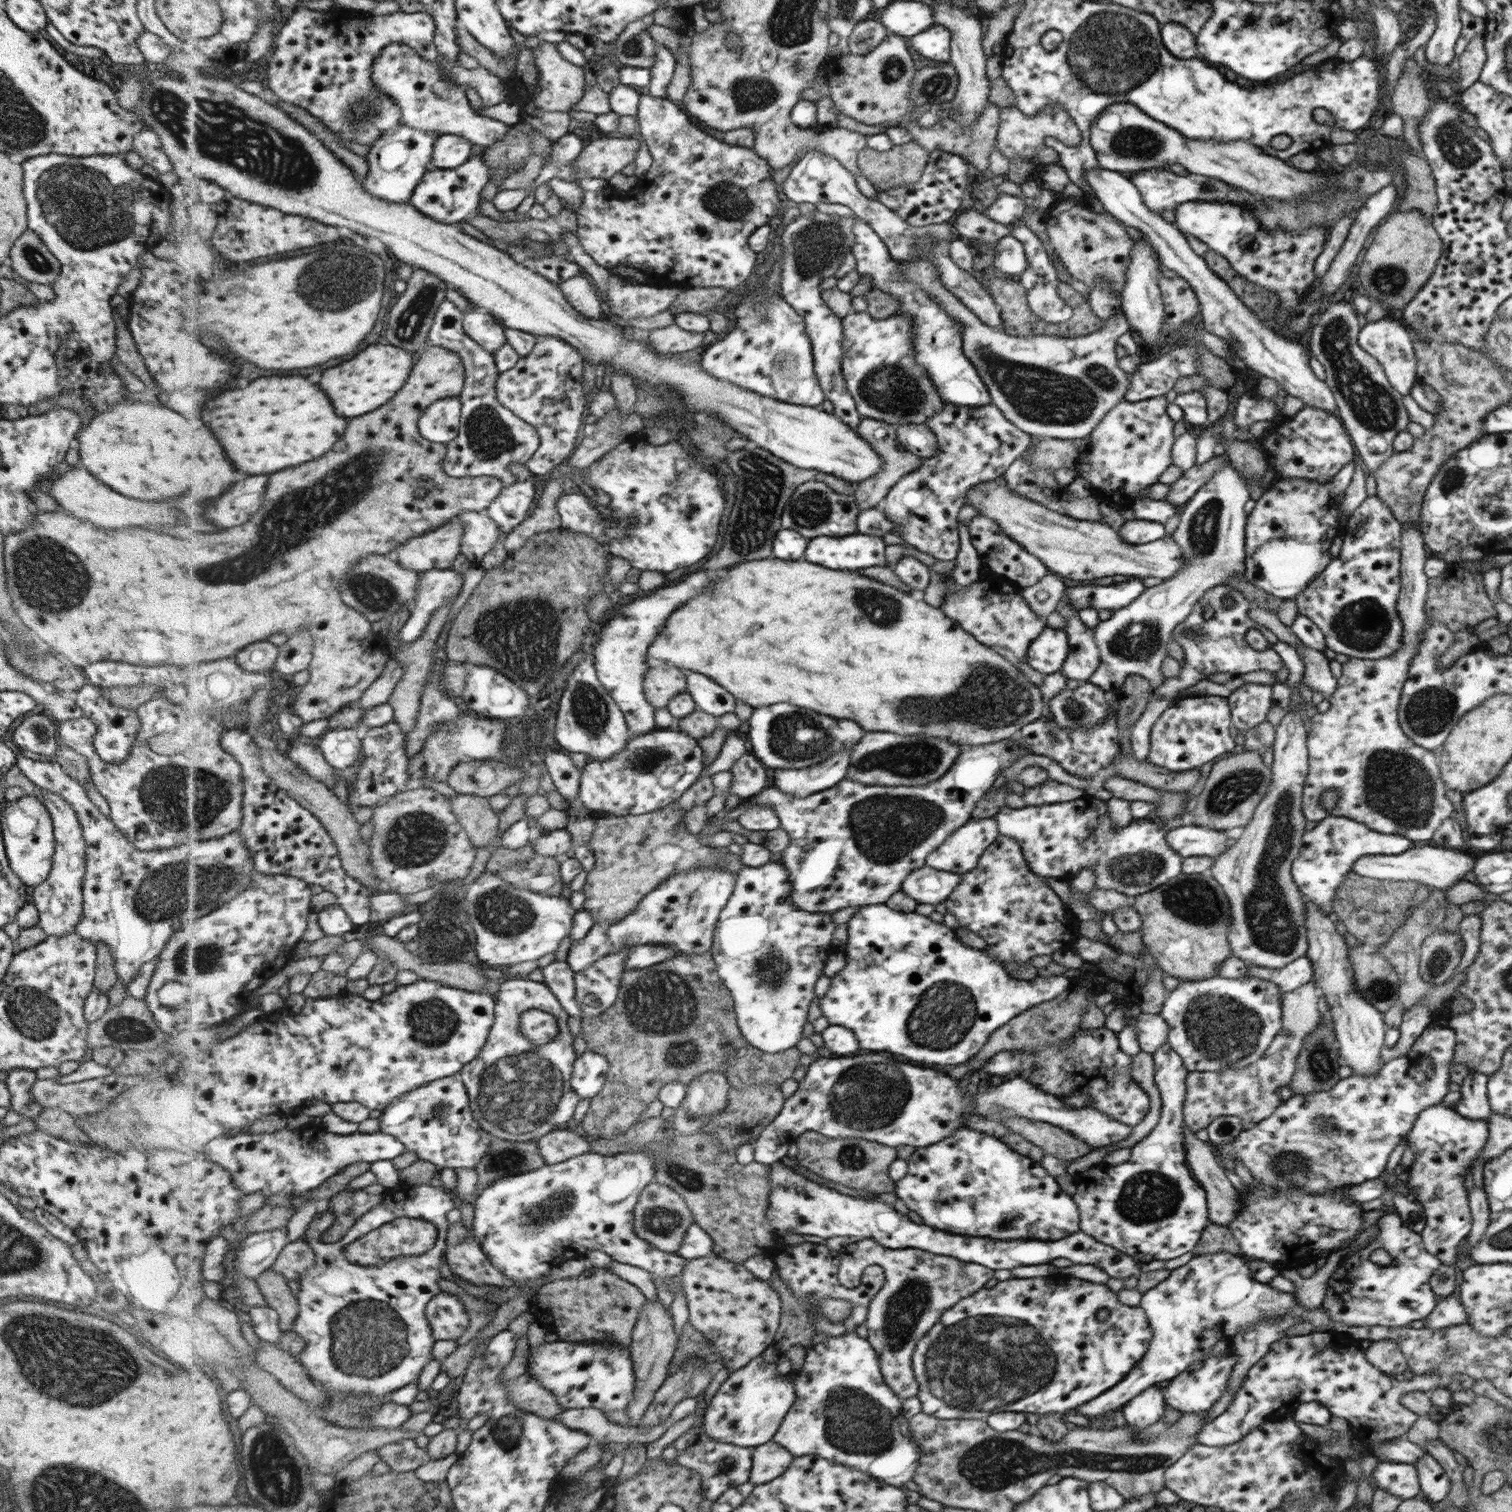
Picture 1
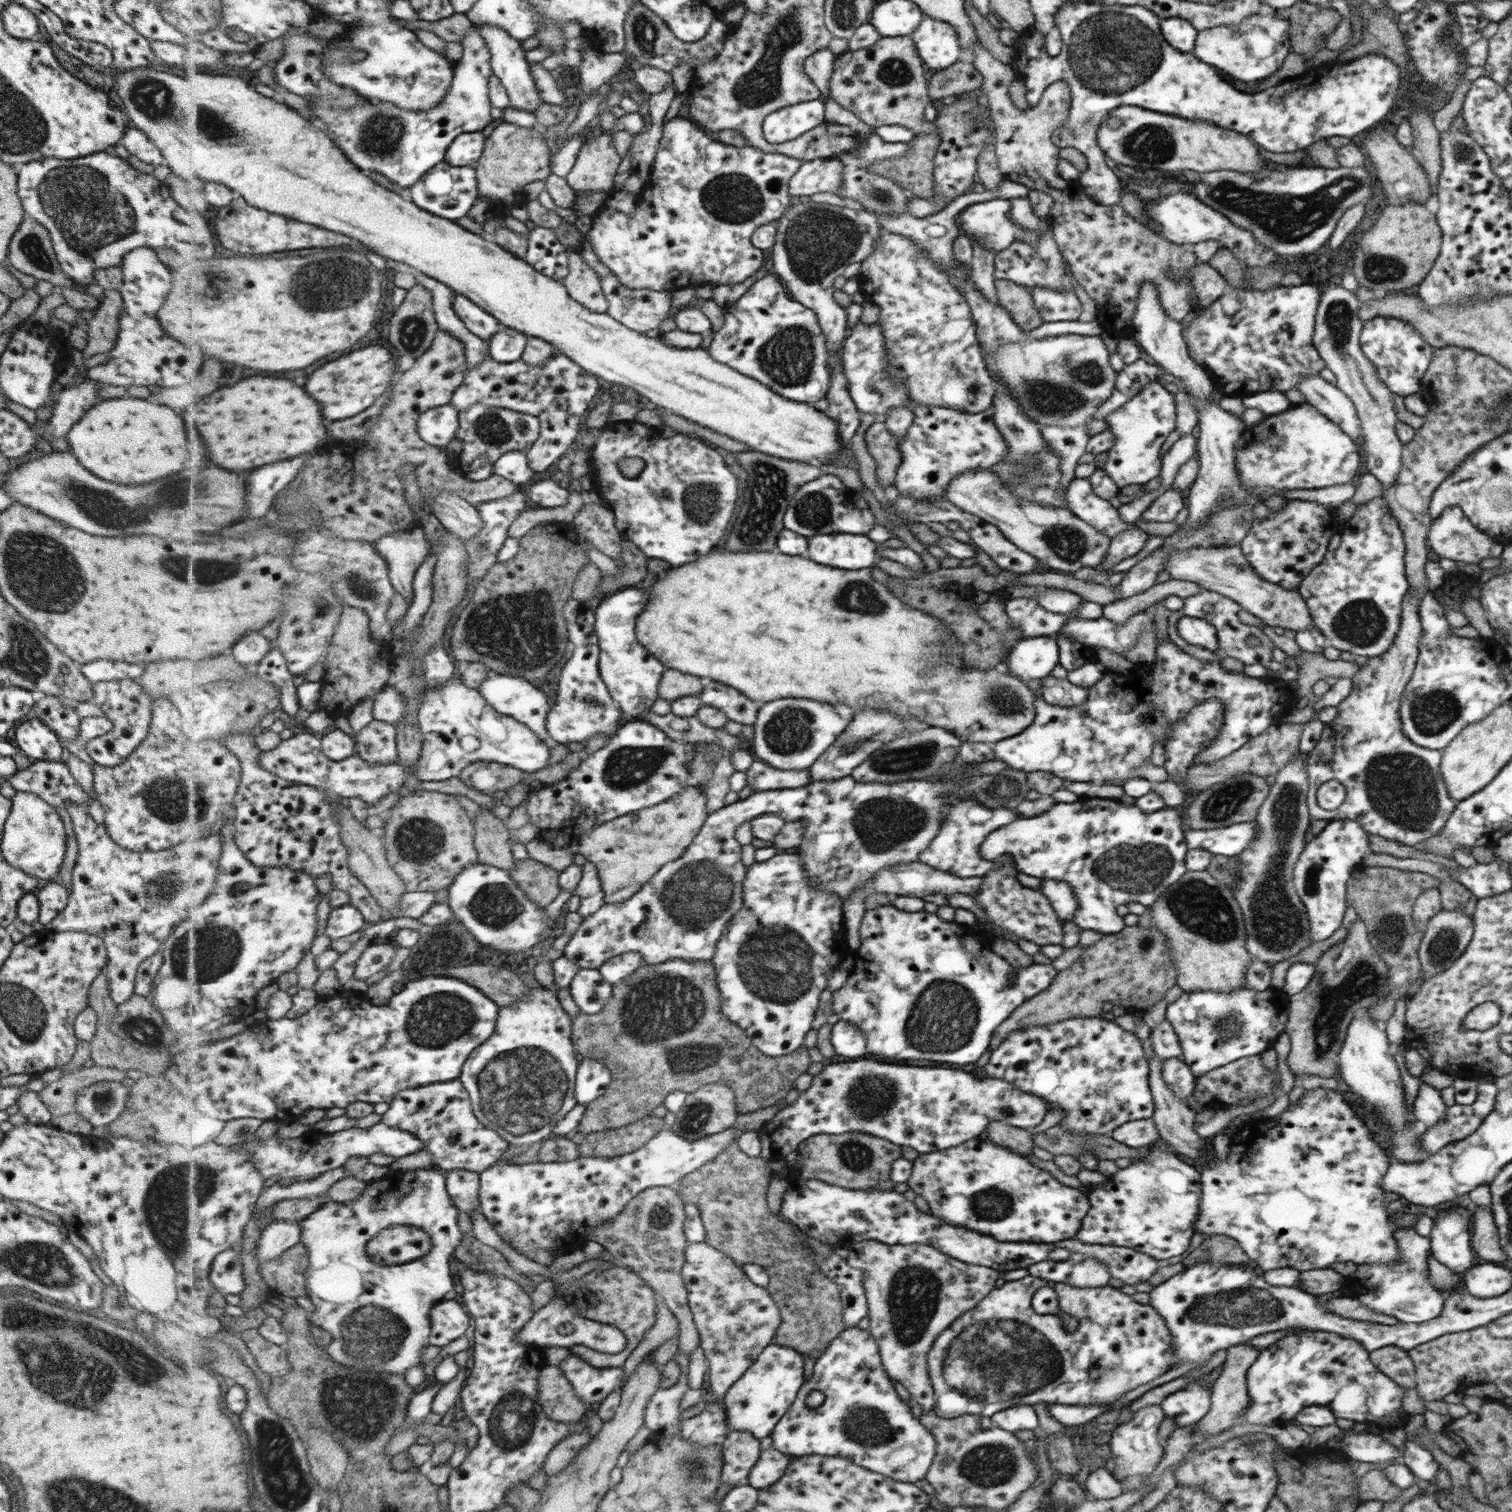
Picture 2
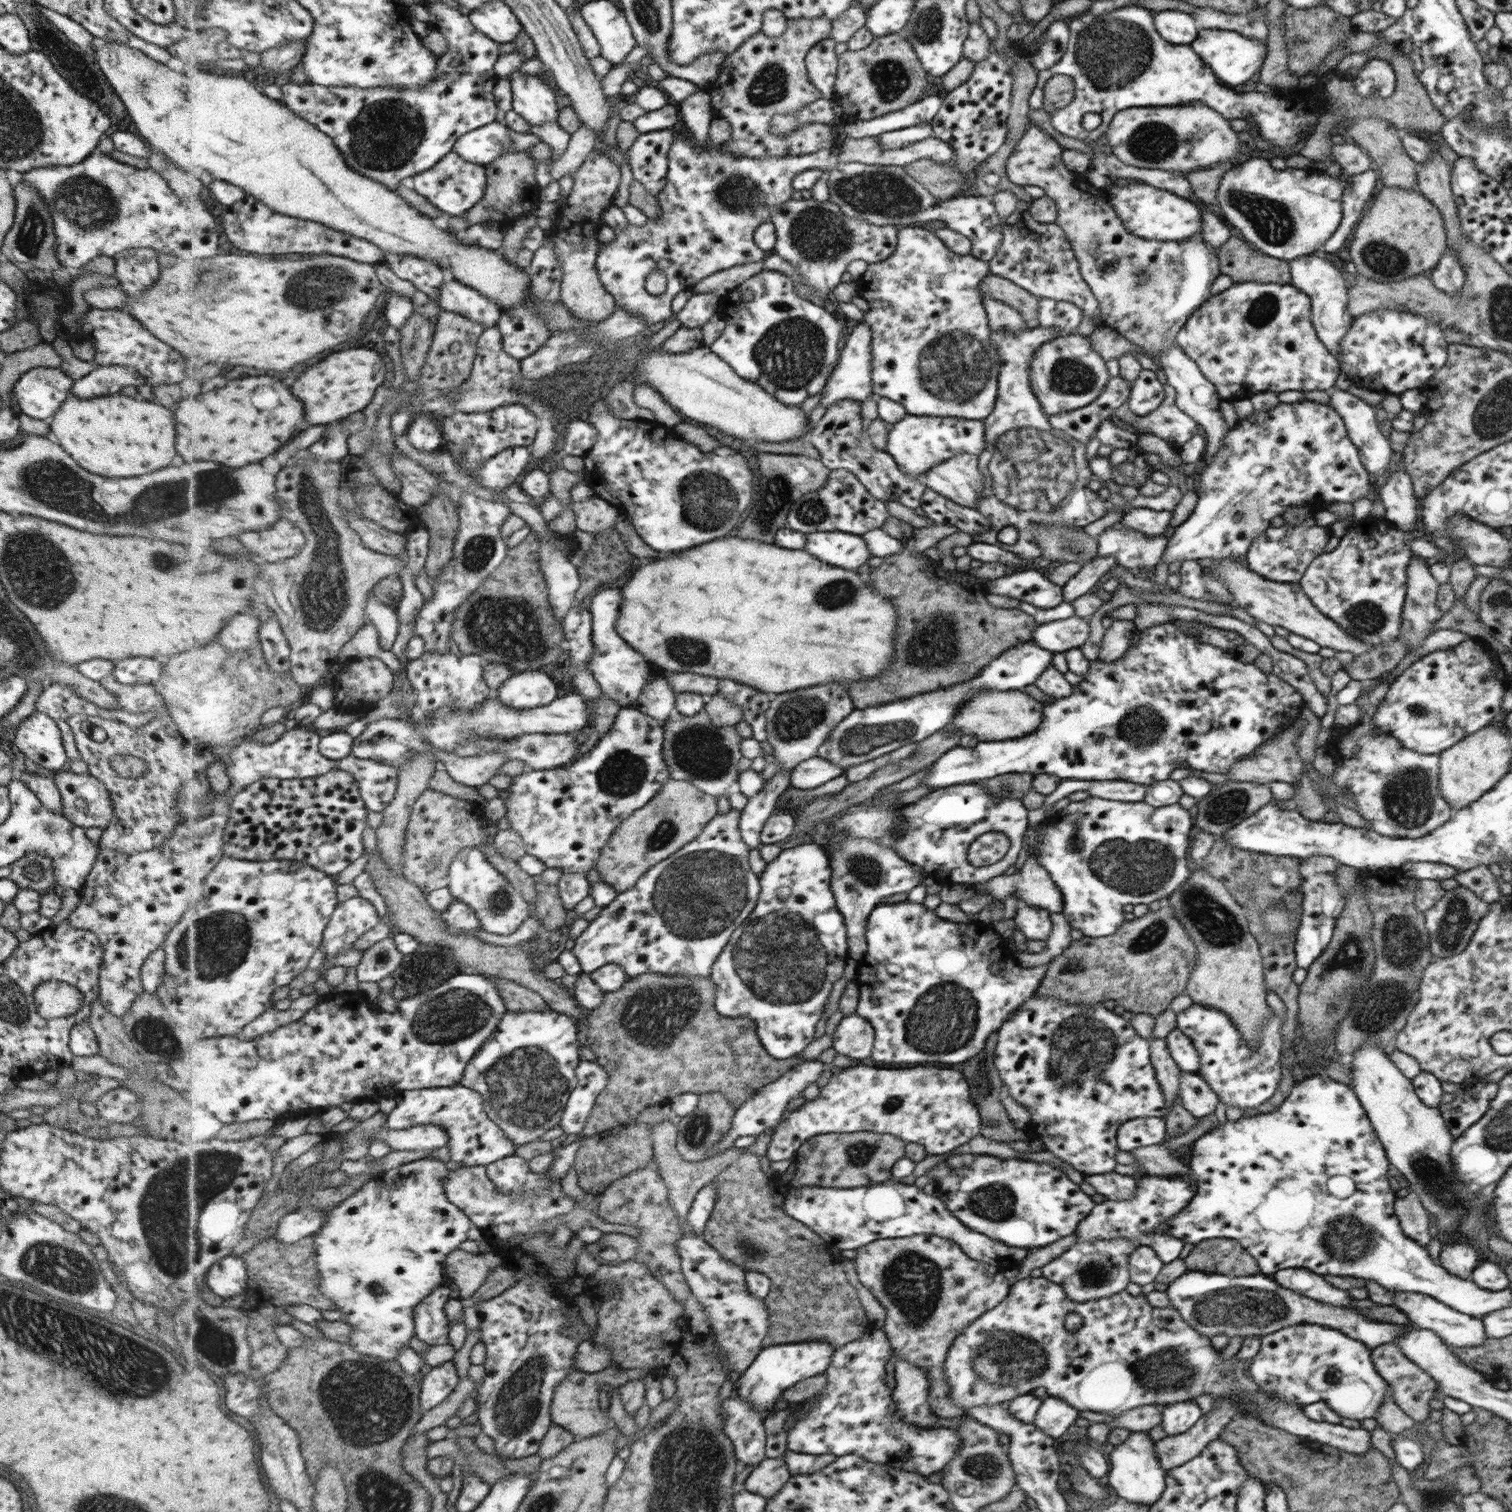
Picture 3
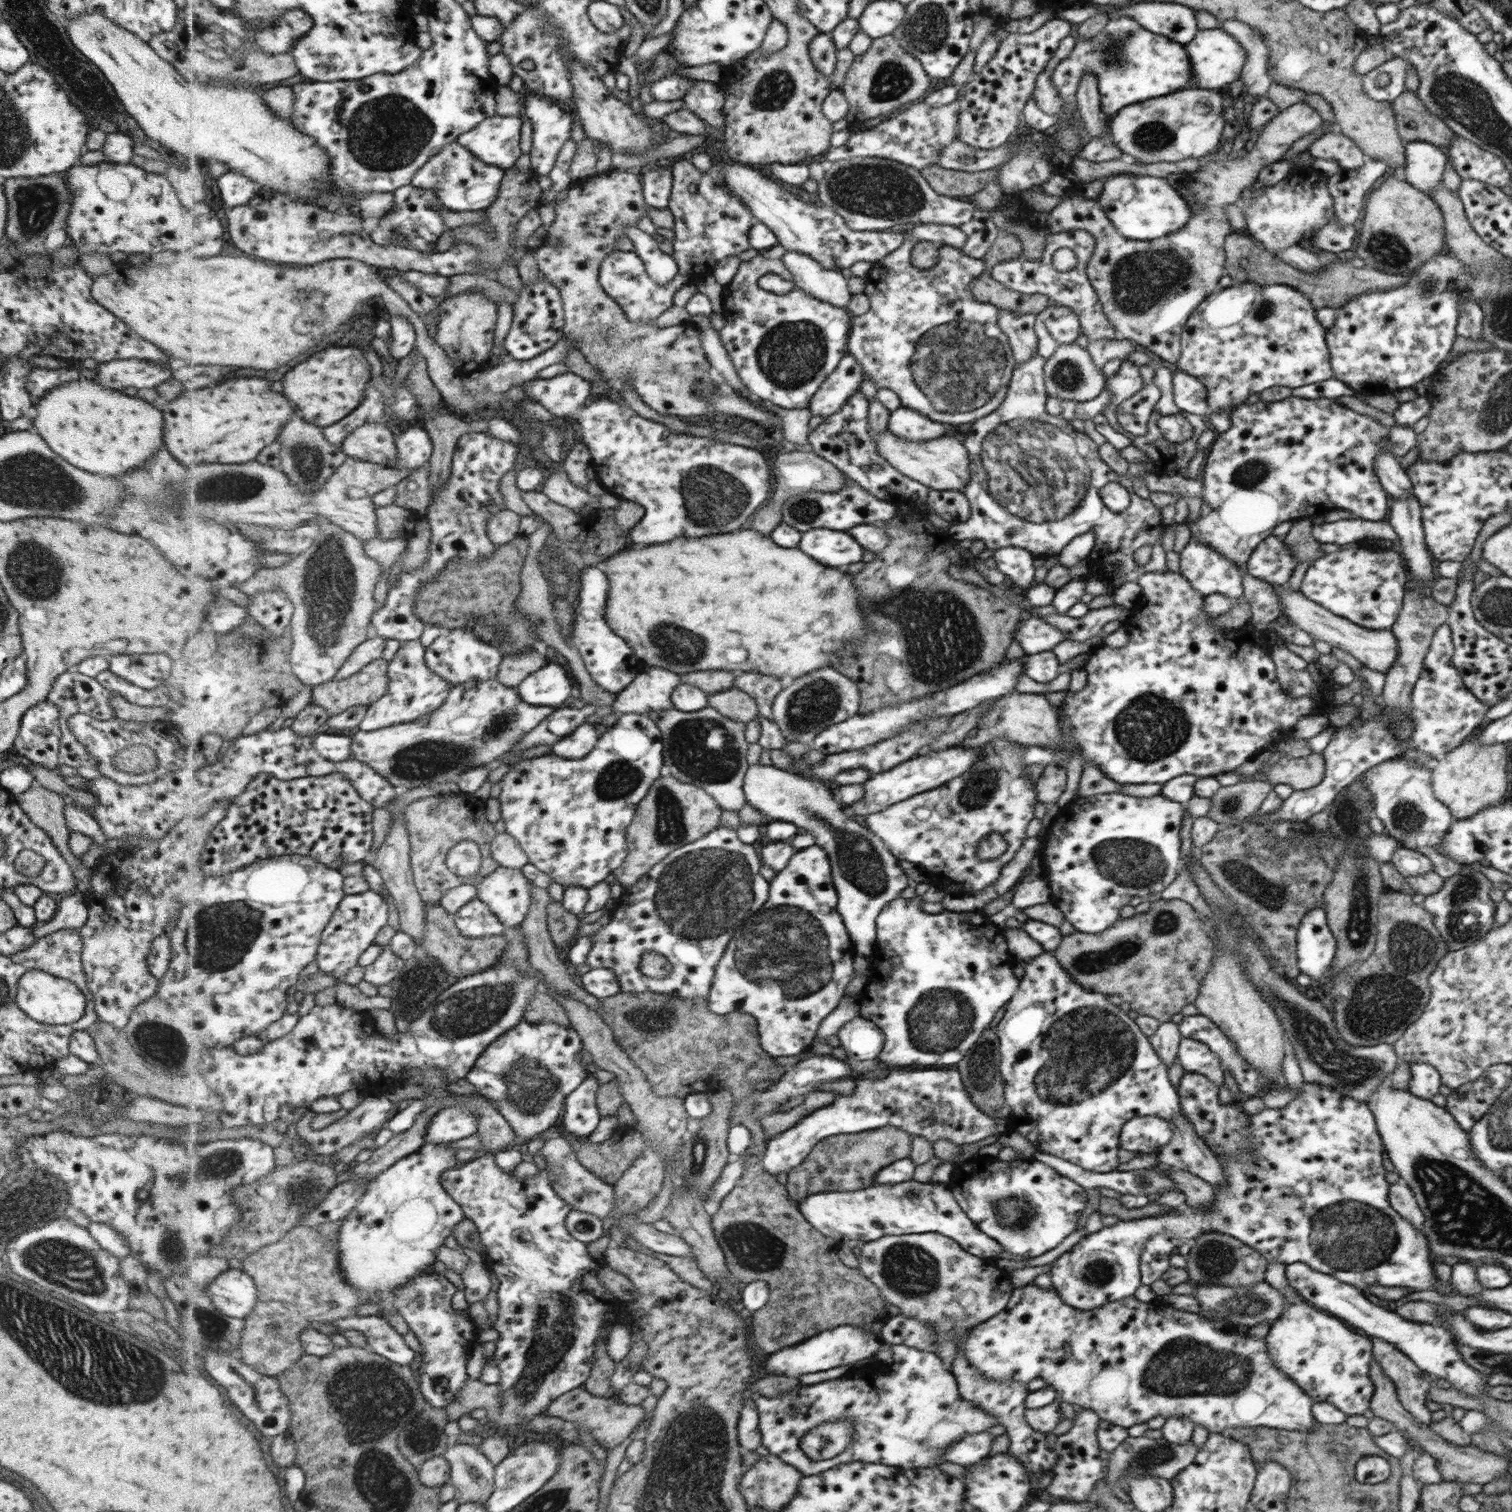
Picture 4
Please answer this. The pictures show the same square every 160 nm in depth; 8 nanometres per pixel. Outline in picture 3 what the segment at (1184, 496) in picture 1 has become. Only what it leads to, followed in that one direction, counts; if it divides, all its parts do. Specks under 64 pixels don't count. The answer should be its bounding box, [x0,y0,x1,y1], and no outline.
[972,326,1171,559]

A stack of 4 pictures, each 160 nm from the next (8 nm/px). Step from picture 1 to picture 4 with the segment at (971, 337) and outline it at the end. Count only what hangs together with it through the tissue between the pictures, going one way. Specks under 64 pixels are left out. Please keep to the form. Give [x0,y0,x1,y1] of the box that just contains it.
[1042,342,1106,402]

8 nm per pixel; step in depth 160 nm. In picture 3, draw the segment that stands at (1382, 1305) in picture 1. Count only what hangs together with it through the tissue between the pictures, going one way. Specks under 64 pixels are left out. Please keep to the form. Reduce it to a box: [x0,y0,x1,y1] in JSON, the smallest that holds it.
[1392,1291,1487,1347]

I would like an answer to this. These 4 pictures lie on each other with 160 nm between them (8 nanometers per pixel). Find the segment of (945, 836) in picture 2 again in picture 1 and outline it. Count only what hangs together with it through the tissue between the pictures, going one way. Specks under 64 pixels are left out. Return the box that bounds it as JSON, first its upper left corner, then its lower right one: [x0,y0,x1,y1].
[925,817,998,875]

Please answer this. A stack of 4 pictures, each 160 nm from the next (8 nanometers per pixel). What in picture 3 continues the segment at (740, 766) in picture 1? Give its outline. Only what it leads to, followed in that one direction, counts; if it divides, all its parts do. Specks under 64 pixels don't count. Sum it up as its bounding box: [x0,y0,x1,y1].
[789,756,847,790]

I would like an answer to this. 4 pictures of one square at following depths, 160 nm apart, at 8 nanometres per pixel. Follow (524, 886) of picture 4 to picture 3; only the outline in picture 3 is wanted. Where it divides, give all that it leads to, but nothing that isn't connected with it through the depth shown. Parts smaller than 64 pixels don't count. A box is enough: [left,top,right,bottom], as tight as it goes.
[450,846,530,936]

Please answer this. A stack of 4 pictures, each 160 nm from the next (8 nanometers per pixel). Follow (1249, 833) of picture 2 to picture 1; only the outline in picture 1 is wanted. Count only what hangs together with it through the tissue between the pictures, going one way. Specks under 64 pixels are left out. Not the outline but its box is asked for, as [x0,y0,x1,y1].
[1166,822,1229,858]

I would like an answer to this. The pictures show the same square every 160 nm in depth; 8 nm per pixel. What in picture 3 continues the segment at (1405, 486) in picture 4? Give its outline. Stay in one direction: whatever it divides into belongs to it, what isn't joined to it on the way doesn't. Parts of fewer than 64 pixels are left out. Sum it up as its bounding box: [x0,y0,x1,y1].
[1327,388,1392,475]

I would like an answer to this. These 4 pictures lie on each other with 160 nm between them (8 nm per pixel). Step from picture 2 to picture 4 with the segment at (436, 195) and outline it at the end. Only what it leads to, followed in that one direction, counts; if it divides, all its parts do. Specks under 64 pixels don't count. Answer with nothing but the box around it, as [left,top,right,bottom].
[412,142,506,212]

